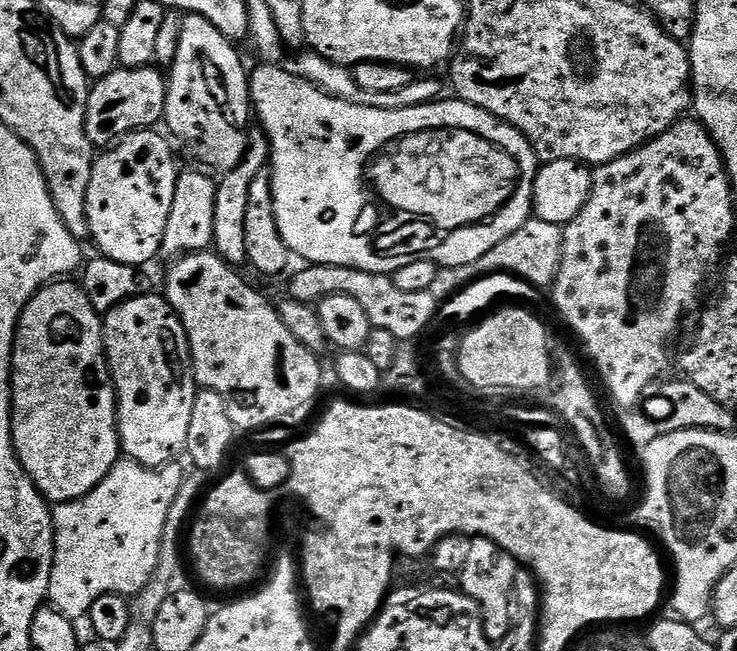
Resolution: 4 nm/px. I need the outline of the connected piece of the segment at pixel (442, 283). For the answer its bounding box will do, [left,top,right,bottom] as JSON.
[432,219,564,302]

